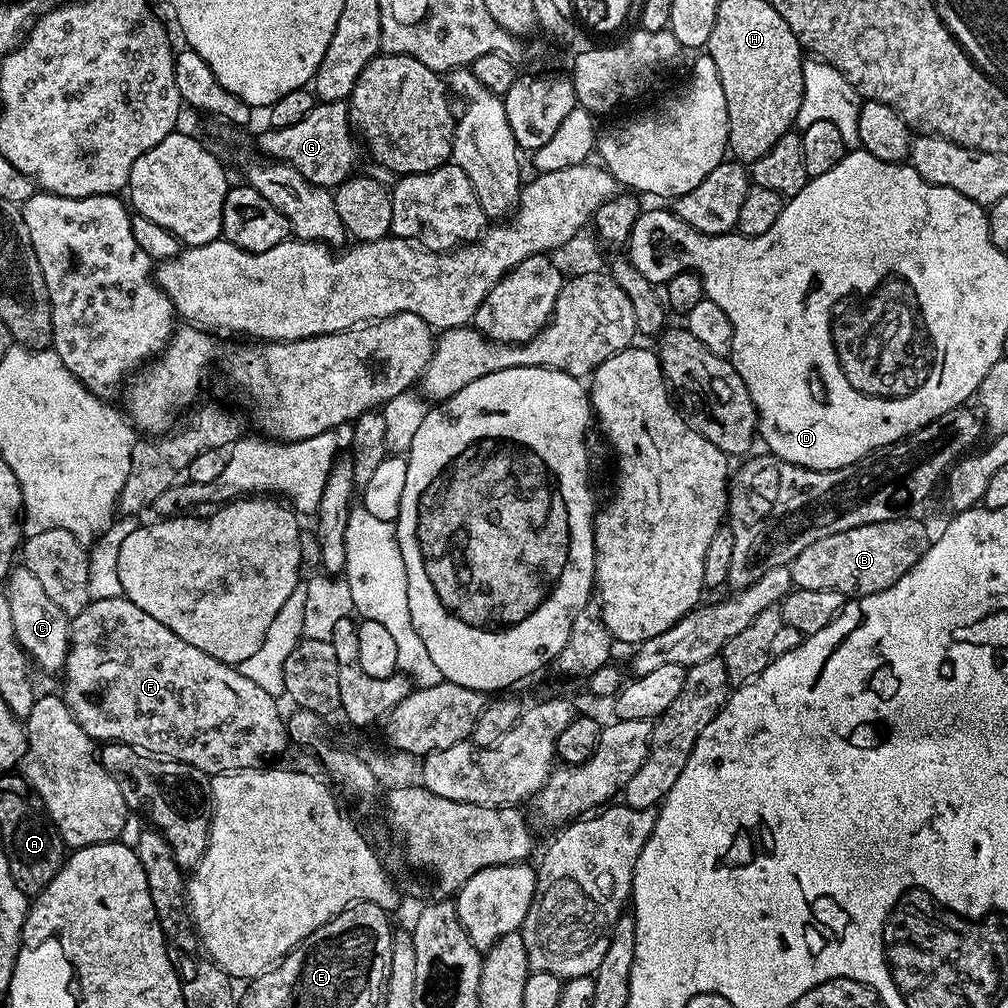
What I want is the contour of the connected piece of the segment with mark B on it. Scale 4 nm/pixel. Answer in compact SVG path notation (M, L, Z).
M901 514L894 520L886 522L870 522L866 526L854 526L854 530L842 530L838 534L830 534L826 538L818 538L798 558L794 558L790 565L792 570L792 583L802 590L834 590L845 598L869 596L886 590L902 574L906 574L922 558L928 548L930 535L924 529L920 520L915 520L912 514Z

